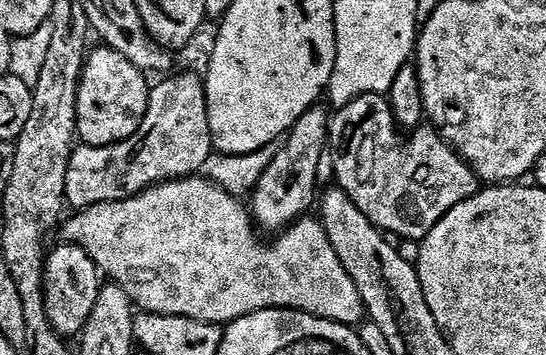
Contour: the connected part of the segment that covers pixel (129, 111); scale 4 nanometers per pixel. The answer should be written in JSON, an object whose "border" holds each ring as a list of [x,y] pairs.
{"border":[[[108,47],[94,48],[88,54],[81,82],[77,84],[77,136],[80,144],[103,147],[126,141],[147,115],[149,90],[146,74],[123,55]]]}

